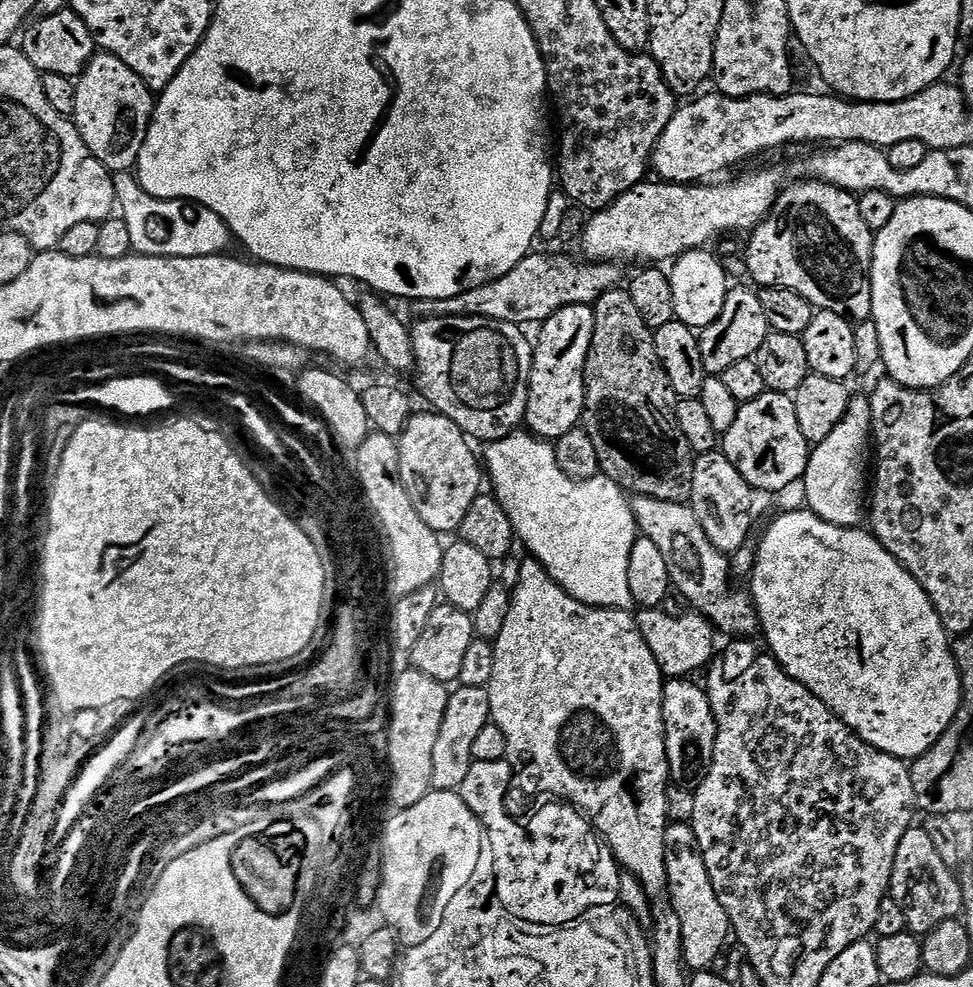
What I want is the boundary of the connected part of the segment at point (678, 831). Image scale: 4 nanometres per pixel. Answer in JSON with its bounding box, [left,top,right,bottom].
[664,823,730,970]

